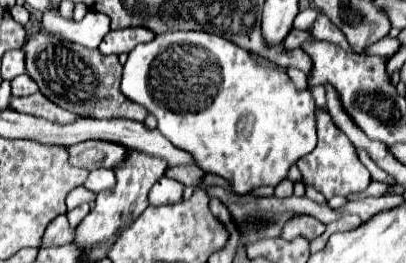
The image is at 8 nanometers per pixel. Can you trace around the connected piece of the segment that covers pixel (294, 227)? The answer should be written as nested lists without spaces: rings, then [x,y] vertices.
[[[299,215],[299,217],[293,217],[285,229],[283,229],[283,239],[285,241],[293,241],[297,237],[305,237],[307,241],[319,237],[321,233],[325,231],[325,225],[319,223],[315,217],[309,217],[309,215]]]

